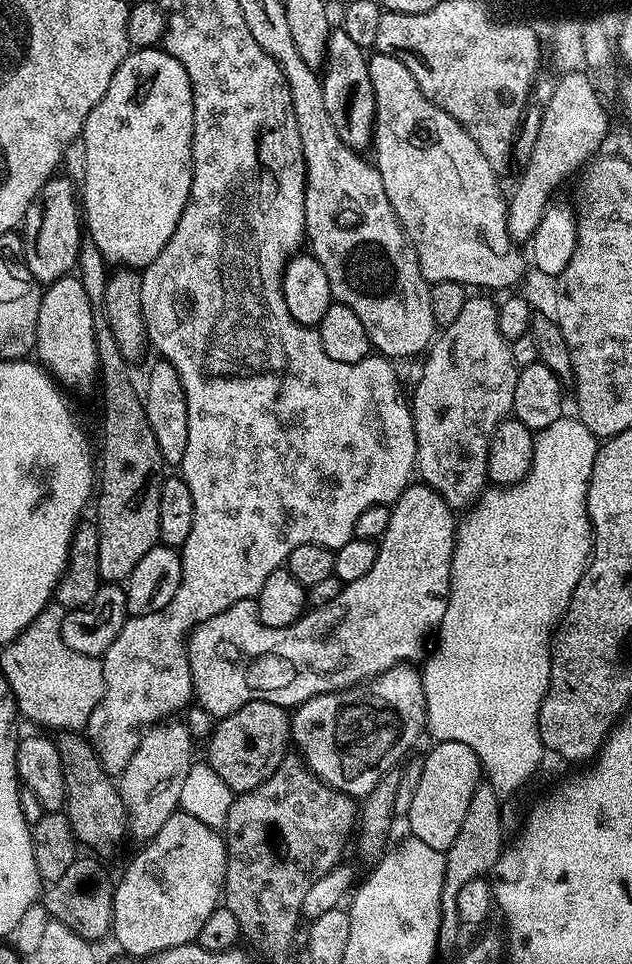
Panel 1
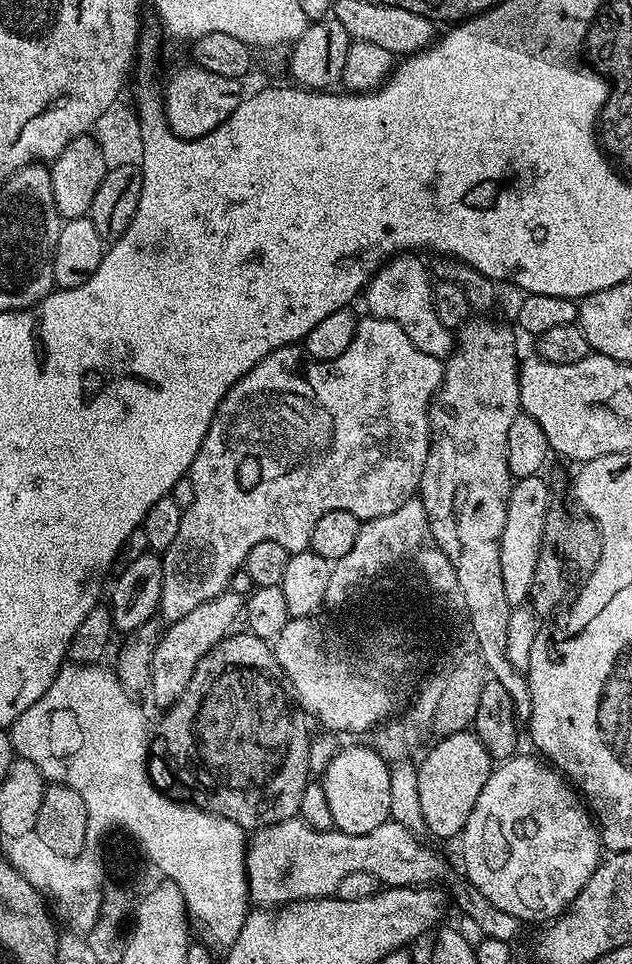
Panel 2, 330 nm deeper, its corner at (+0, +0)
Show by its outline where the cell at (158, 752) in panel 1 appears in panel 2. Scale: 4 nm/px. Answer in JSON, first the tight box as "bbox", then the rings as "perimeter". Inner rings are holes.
{"bbox":[150,590,245,710],"perimeter":[[[229,590],[220,596],[210,598],[210,602],[202,602],[202,606],[197,606],[190,610],[190,614],[171,621],[163,629],[158,646],[154,650],[150,685],[152,700],[160,710],[166,710],[180,697],[182,690],[190,686],[190,678],[194,678],[198,662],[202,662],[204,655],[237,627],[244,611],[244,602],[245,597]]]}

